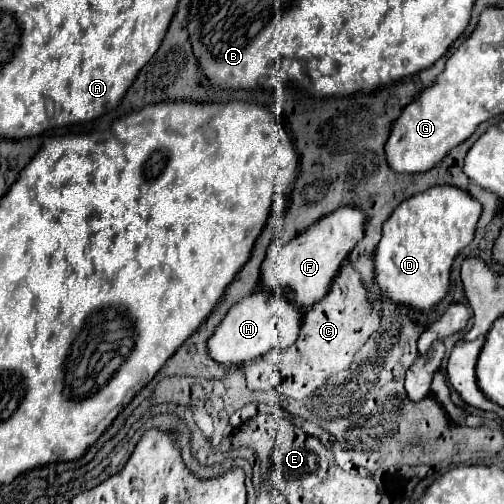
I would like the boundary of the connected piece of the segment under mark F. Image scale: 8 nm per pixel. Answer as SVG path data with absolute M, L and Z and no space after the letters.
M340 207L334 213L322 217L304 233L294 237L290 243L282 245L274 257L264 259L260 277L264 285L272 291L288 289L294 293L296 307L312 307L316 305L330 289L334 275L338 273L342 261L354 249L354 245L364 237L364 213L354 207Z

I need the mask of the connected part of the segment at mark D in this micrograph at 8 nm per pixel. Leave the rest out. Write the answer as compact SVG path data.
M452 185L430 187L428 191L418 193L406 199L402 205L398 205L390 215L390 219L386 221L382 239L378 243L378 249L374 251L374 281L380 287L380 295L396 305L406 305L420 313L436 309L440 301L448 295L450 269L454 257L462 247L466 247L472 241L480 213L482 213L480 201L476 201L468 191Z

